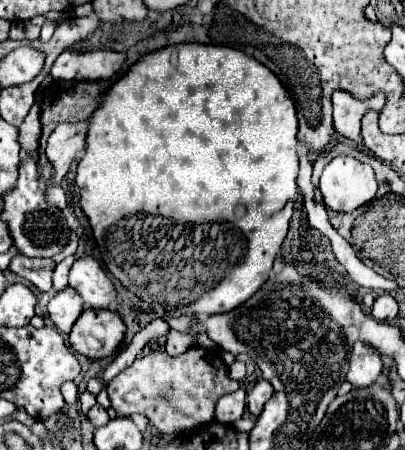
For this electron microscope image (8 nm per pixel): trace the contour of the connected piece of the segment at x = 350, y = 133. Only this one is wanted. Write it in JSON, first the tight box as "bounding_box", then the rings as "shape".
{"bounding_box":[331,91,385,145],"shape":[[[333,91],[331,103],[335,131],[341,133],[345,139],[361,145],[361,117],[365,115],[365,109],[381,111],[381,107],[385,105],[385,95],[377,93],[369,101],[357,101],[345,91]]]}

